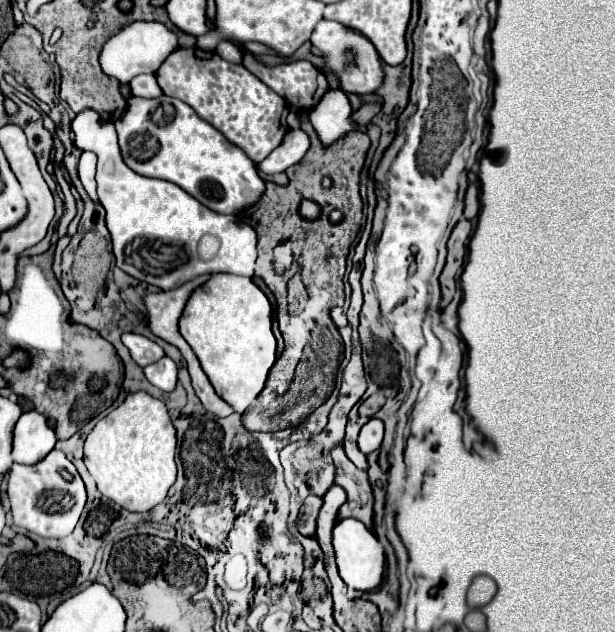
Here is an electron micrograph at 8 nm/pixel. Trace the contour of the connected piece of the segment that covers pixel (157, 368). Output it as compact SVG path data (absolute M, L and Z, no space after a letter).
M162 356L162 360L158 360L154 364L148 364L144 368L144 376L148 378L150 384L160 388L162 392L172 392L176 388L178 368L168 356Z

